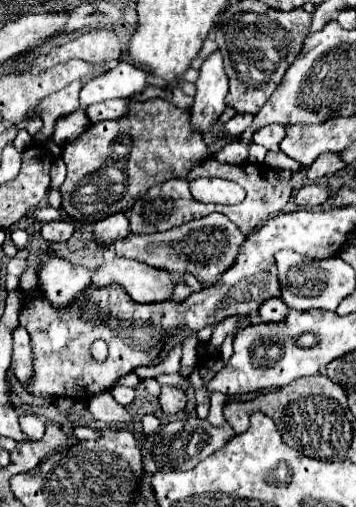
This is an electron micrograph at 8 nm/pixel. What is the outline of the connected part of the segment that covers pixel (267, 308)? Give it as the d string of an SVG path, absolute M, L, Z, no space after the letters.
M269 298L259 308L261 322L281 322L281 320L285 320L287 314L289 314L289 308L287 308L287 304L281 298Z

